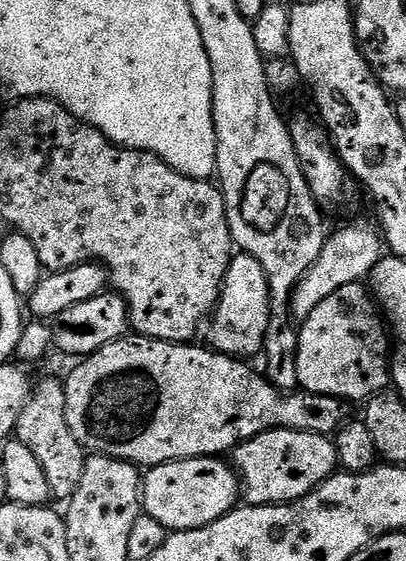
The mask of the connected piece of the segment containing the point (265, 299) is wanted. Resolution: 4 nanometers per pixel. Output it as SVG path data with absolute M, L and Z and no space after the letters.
M238 251L230 259L230 266L222 280L222 294L218 300L218 306L208 318L208 329L210 325L209 348L215 353L223 353L229 357L239 359L254 359L250 357L259 356L262 353L262 345L266 342L266 332L270 322L270 292L268 291L268 279L264 275L264 267L252 259L252 255Z

